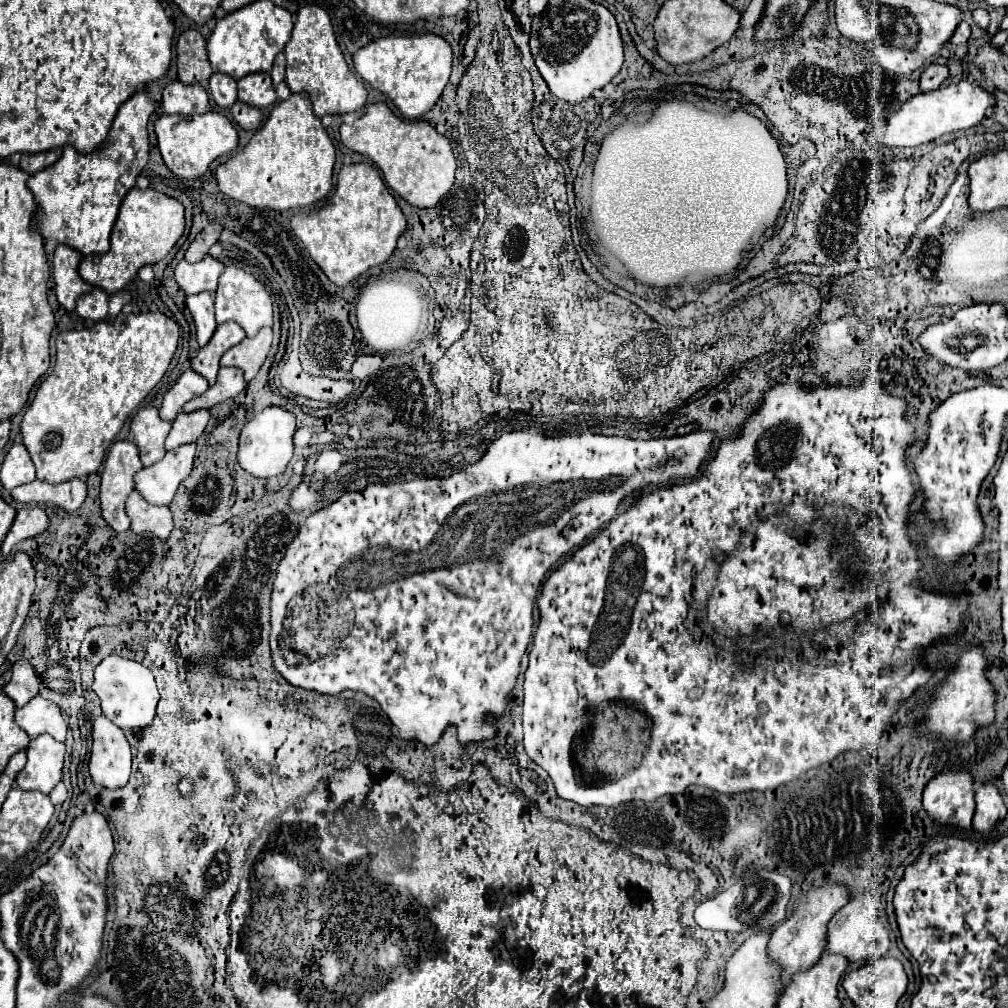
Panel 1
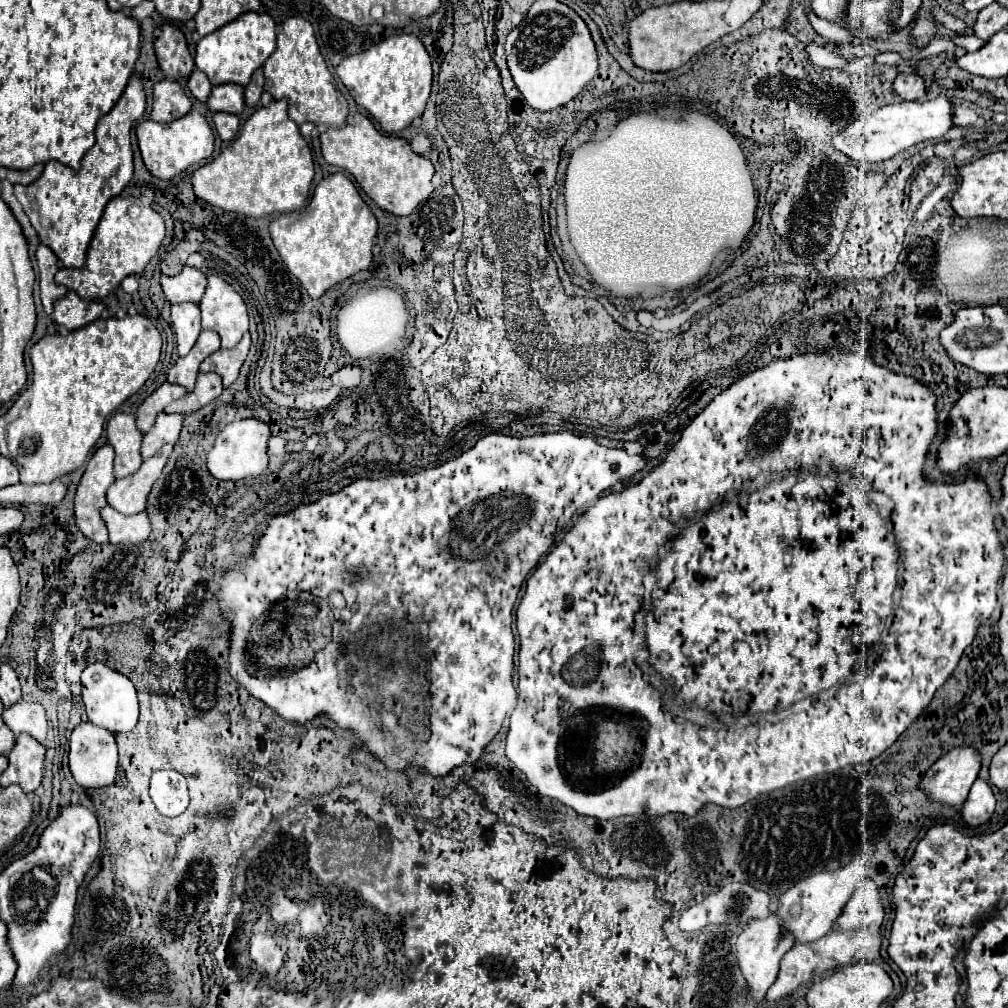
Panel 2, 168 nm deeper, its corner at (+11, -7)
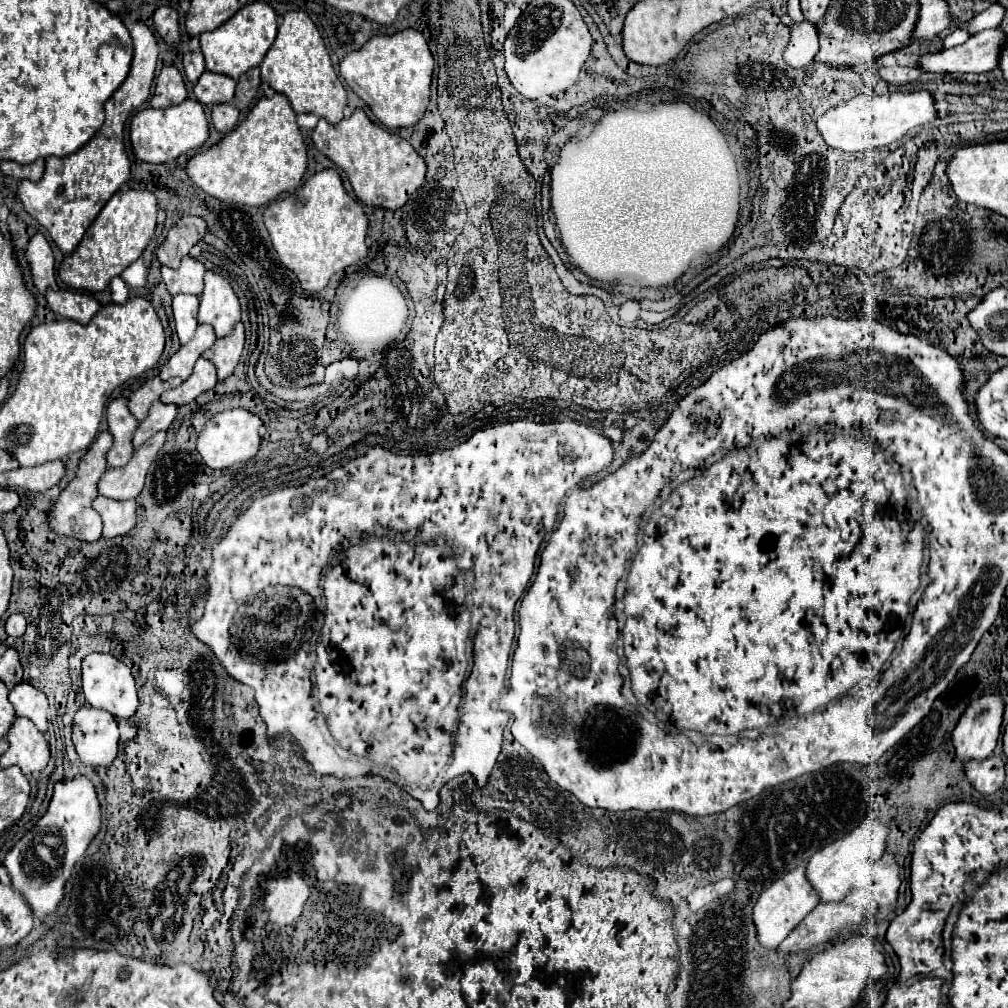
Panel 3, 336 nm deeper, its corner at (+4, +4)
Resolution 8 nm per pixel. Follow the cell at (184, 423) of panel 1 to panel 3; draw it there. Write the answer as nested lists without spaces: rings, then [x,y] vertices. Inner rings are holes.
[[[155,401],[151,405],[149,417],[145,421],[139,423],[135,435],[133,435],[133,443],[135,447],[141,447],[149,437],[153,437],[157,431],[167,431],[171,427],[171,423],[177,417],[177,405],[167,405],[161,401]]]

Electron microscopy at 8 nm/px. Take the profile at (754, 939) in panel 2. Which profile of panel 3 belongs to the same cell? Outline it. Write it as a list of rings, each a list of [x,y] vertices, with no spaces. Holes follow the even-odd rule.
[[[797,867],[795,871],[785,873],[781,879],[777,879],[769,889],[765,889],[755,907],[753,907],[753,923],[757,929],[759,945],[773,951],[781,945],[781,941],[817,907],[819,899],[815,899],[815,891],[811,891],[811,885],[805,877],[805,867]]]

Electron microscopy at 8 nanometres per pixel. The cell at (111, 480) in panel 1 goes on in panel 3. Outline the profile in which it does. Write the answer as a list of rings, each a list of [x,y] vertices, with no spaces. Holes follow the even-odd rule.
[[[101,431],[99,437],[89,447],[89,451],[85,453],[85,457],[81,459],[75,479],[65,487],[65,491],[59,495],[59,499],[51,511],[51,527],[57,533],[71,535],[81,541],[97,541],[101,537],[103,523],[101,523],[101,515],[95,515],[93,499],[99,495],[97,483],[99,483],[101,475],[107,471],[107,451],[111,449],[111,445],[113,445],[113,435],[109,431]]]

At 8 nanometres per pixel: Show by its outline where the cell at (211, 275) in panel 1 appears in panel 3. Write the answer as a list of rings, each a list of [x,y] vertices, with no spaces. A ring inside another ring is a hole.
[[[189,255],[183,257],[183,263],[177,269],[161,267],[161,275],[163,275],[167,291],[171,295],[179,295],[179,293],[201,295],[201,291],[203,291],[205,267],[201,261],[197,261]]]

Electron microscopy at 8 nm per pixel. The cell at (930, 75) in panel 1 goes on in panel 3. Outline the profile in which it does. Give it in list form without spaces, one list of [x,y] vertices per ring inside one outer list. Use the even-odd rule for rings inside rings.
[[[891,65],[891,67],[883,67],[879,69],[879,77],[889,81],[889,83],[895,83],[895,85],[903,85],[903,83],[911,83],[911,81],[917,81],[921,75],[919,69],[915,67],[901,67],[901,65]]]

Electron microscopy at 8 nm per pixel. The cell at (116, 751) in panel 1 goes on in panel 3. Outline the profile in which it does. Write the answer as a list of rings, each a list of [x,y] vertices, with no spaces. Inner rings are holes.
[[[93,707],[79,709],[73,719],[73,745],[85,765],[109,767],[119,751],[117,721]]]

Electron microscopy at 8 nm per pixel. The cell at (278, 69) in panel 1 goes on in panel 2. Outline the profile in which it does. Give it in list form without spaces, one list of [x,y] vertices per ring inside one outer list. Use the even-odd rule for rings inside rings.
[[[256,70],[252,74],[252,80],[244,88],[244,92],[246,92],[246,106],[256,106],[260,102],[260,94],[264,92],[264,74],[262,74],[262,70]]]

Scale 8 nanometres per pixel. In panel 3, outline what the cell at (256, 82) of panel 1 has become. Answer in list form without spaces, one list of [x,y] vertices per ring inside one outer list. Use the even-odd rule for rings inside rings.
[[[205,71],[201,79],[195,83],[195,97],[205,103],[205,105],[215,105],[215,103],[233,103],[235,99],[235,87],[237,81],[221,75],[221,73],[209,73]]]

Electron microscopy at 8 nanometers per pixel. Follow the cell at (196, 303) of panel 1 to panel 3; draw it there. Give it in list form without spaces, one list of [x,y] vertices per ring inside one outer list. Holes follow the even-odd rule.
[[[175,295],[173,297],[173,317],[175,317],[175,329],[177,329],[181,345],[189,343],[191,335],[195,335],[195,329],[199,325],[197,313],[199,313],[197,295]]]

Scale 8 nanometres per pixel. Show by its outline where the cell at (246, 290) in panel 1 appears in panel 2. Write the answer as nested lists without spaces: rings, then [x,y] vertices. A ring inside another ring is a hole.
[[[208,276],[208,286],[206,286],[204,298],[200,300],[198,306],[200,306],[200,312],[202,312],[202,328],[218,332],[222,348],[234,348],[240,342],[242,334],[248,332],[246,304],[240,298],[240,294],[230,284],[226,284],[220,276]]]

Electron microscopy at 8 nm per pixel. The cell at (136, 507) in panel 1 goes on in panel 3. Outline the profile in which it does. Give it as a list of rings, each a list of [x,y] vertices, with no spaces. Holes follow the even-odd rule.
[[[99,495],[93,501],[93,507],[103,519],[103,537],[107,537],[107,539],[127,535],[137,525],[137,503],[135,503],[135,499],[115,501],[115,499]]]

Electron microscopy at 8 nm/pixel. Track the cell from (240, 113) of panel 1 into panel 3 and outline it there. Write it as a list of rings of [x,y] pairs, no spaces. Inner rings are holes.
[[[231,103],[213,105],[211,121],[219,133],[231,133],[239,123],[239,109]]]

